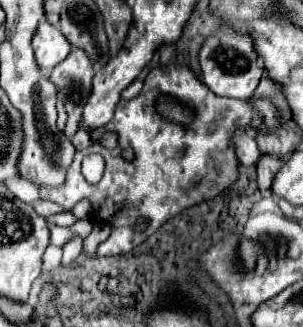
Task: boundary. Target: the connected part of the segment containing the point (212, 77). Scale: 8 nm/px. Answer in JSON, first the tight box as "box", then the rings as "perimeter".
{"box":[199,28,263,100],"perimeter":[[[221,28],[219,32],[211,34],[199,54],[199,64],[203,70],[203,82],[217,94],[237,100],[253,98],[253,92],[263,76],[263,68],[259,58],[253,50],[253,42],[245,34],[237,34],[231,28]]]}

